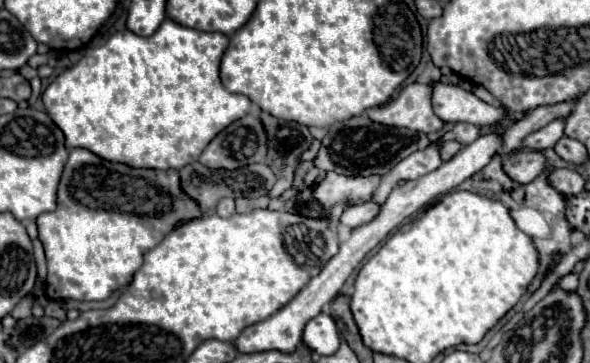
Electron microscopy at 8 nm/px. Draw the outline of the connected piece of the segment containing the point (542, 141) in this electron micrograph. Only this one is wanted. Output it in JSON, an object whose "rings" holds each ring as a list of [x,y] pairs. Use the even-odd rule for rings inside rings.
{"rings":[[[553,119],[553,123],[549,123],[549,125],[545,125],[543,129],[531,133],[531,135],[523,141],[523,145],[533,147],[533,149],[537,149],[537,151],[555,147],[555,143],[563,137],[563,129],[565,129],[565,119]]]}

